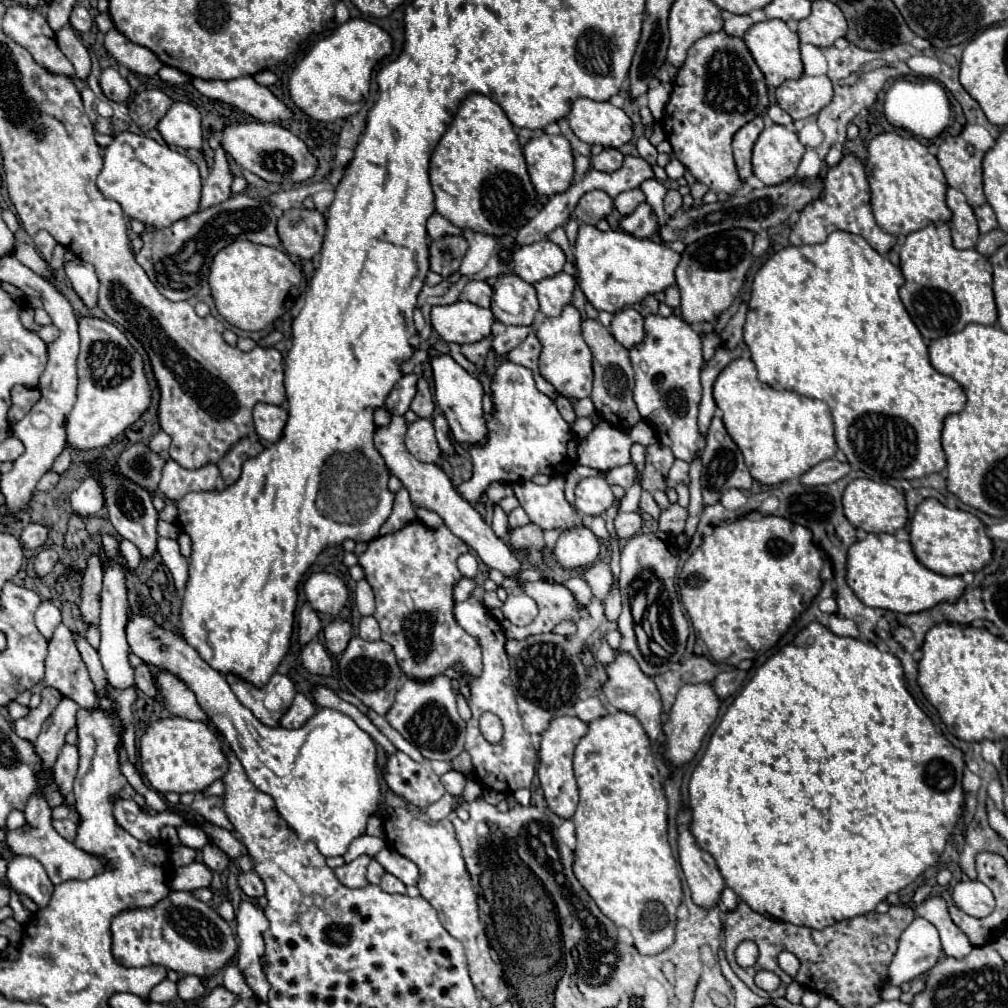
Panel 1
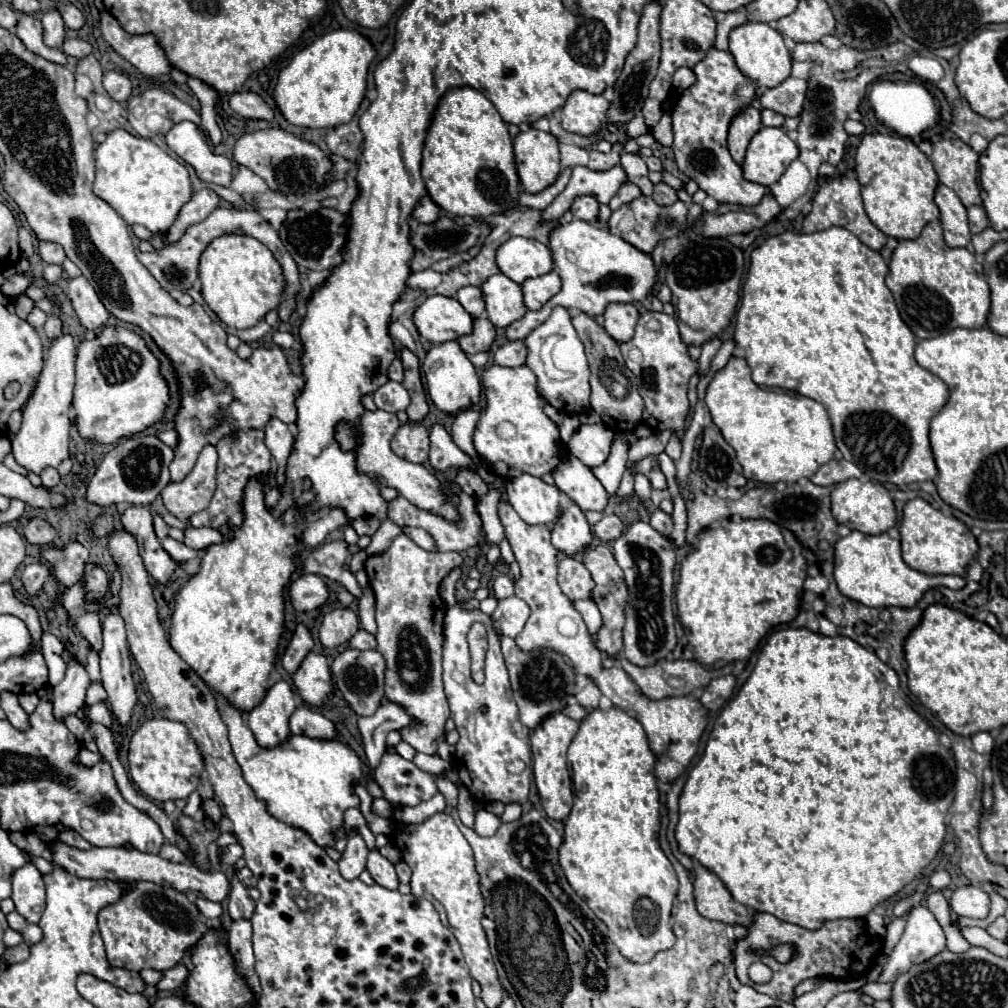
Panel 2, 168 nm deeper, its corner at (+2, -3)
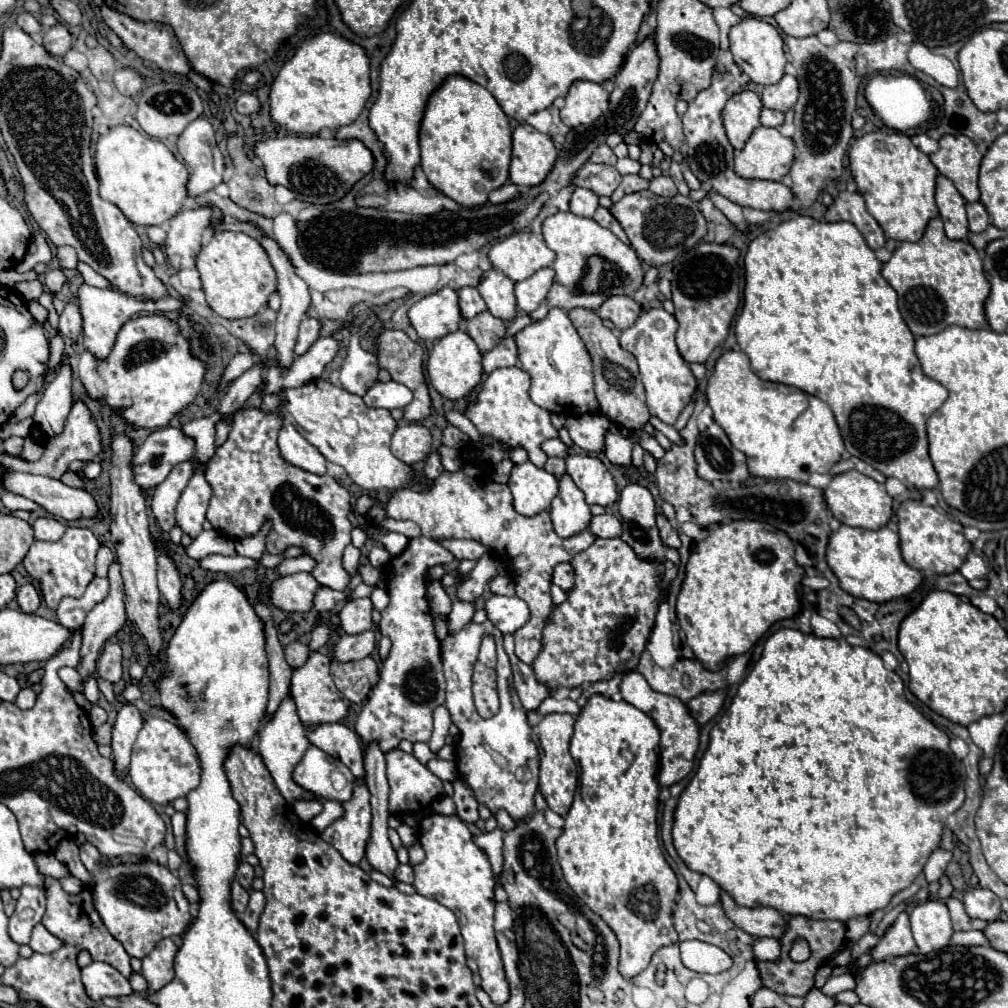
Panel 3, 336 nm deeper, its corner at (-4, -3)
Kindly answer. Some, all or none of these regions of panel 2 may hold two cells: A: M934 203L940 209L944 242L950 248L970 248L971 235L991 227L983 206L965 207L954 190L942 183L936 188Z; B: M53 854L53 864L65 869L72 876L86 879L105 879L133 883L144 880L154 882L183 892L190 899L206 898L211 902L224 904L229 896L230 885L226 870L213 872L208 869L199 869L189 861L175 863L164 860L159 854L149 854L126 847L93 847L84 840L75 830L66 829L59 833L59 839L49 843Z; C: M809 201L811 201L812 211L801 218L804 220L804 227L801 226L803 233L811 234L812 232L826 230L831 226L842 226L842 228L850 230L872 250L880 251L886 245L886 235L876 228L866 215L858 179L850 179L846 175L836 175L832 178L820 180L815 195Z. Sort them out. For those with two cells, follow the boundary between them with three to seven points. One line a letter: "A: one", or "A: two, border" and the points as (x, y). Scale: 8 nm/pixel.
A: two, border (967, 207), (966, 217), (971, 234)
B: two, border (59, 840), (78, 849), (93, 847)
C: one

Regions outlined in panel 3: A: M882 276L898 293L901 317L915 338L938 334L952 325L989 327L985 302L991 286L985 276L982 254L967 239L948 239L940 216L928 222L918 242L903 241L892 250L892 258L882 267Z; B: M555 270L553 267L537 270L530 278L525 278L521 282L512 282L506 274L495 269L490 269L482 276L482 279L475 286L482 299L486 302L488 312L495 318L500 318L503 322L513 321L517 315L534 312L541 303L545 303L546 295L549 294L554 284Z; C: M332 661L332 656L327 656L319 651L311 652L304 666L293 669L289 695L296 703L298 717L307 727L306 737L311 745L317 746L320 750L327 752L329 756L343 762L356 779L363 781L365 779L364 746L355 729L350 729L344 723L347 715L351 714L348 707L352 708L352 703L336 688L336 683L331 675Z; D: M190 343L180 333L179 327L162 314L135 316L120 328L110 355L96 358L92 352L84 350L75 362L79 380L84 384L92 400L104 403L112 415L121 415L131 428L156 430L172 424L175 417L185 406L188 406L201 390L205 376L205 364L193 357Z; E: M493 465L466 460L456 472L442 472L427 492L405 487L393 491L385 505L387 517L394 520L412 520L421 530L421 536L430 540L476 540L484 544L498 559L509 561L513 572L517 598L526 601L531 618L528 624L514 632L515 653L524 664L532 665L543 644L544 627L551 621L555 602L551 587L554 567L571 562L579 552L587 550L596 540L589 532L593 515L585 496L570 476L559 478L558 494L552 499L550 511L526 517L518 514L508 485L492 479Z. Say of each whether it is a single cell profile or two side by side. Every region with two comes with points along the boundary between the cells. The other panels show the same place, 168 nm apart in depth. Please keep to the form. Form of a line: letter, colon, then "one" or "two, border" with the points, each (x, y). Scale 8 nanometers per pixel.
A: one
B: two, border (515, 283), (514, 294), (516, 305), (520, 312)
C: two, border (343, 722), (321, 722), (307, 728)
D: one
E: two, border (549, 511), (553, 530), (560, 537), (570, 537), (584, 529), (588, 530)

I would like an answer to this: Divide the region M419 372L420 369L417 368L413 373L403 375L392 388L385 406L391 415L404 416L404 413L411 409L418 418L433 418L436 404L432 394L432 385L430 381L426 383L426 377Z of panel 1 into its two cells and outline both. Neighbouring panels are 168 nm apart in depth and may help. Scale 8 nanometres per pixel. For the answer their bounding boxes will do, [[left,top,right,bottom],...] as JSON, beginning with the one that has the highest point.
[[386,369,423,416],[409,376,435,419]]

